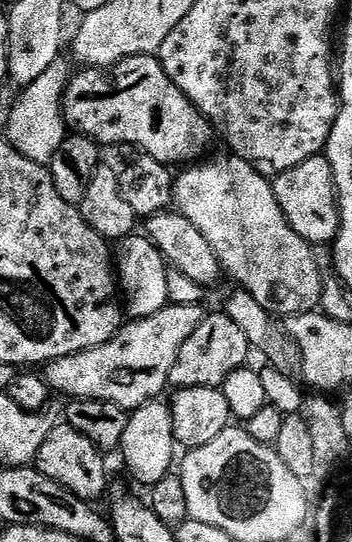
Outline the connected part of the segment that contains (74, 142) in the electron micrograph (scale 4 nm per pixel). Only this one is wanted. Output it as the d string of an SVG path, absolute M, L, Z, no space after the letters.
M73 133L65 136L58 152L54 152L50 169L54 176L54 188L58 188L62 200L79 206L86 224L90 224L98 236L102 236L109 244L119 244L123 238L137 233L138 219L126 196L122 196L117 167L100 166L100 153L100 143L87 138L85 134Z

